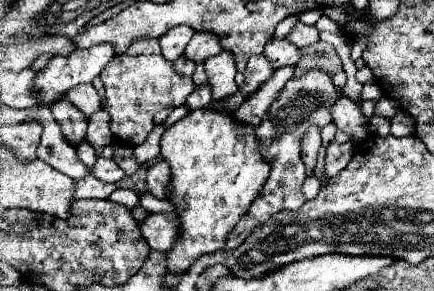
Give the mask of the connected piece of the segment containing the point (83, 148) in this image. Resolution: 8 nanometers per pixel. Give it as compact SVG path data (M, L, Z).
M85 141L79 145L79 149L77 149L77 155L79 155L79 159L81 159L81 163L89 169L89 173L91 173L91 165L95 165L95 153L93 153L93 149L91 149L91 145L87 145Z

